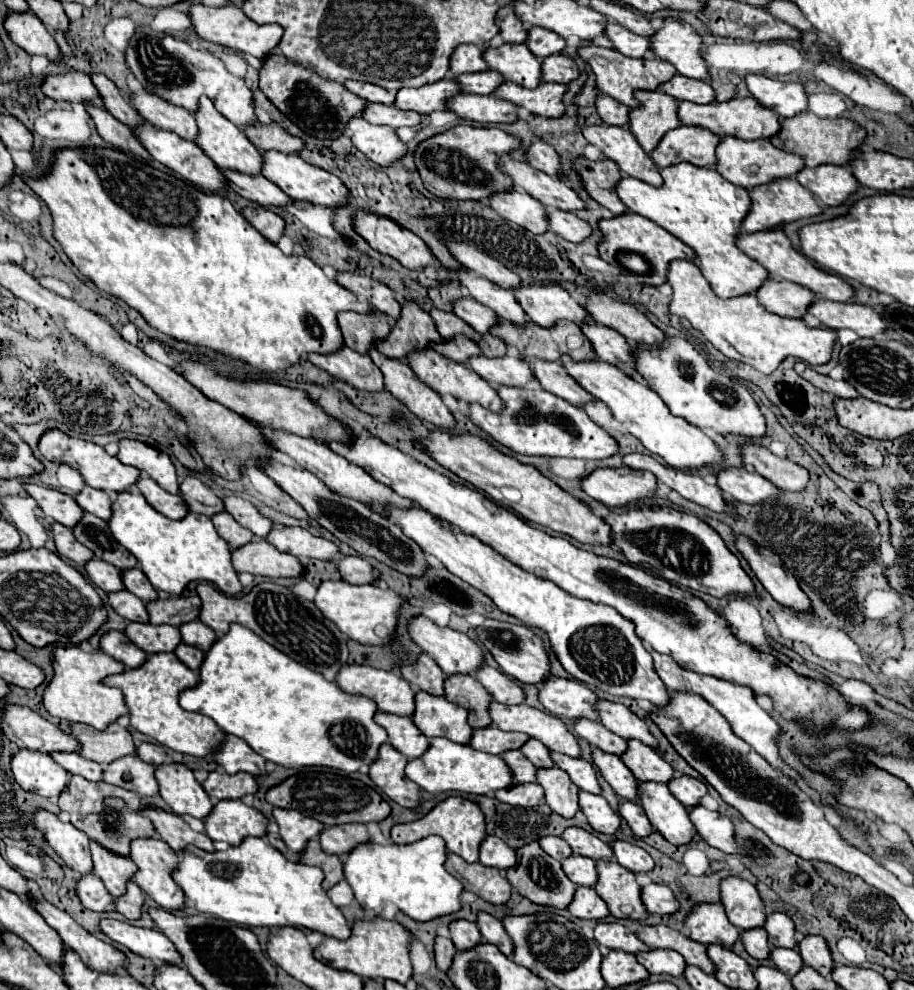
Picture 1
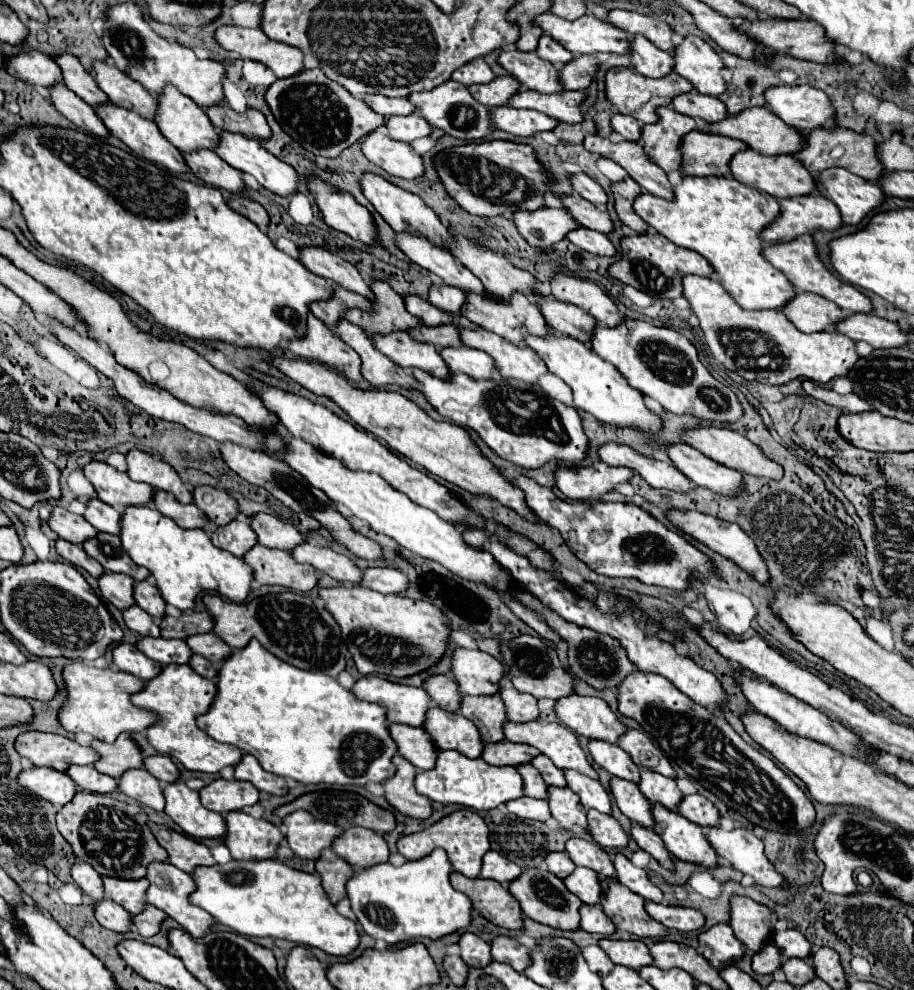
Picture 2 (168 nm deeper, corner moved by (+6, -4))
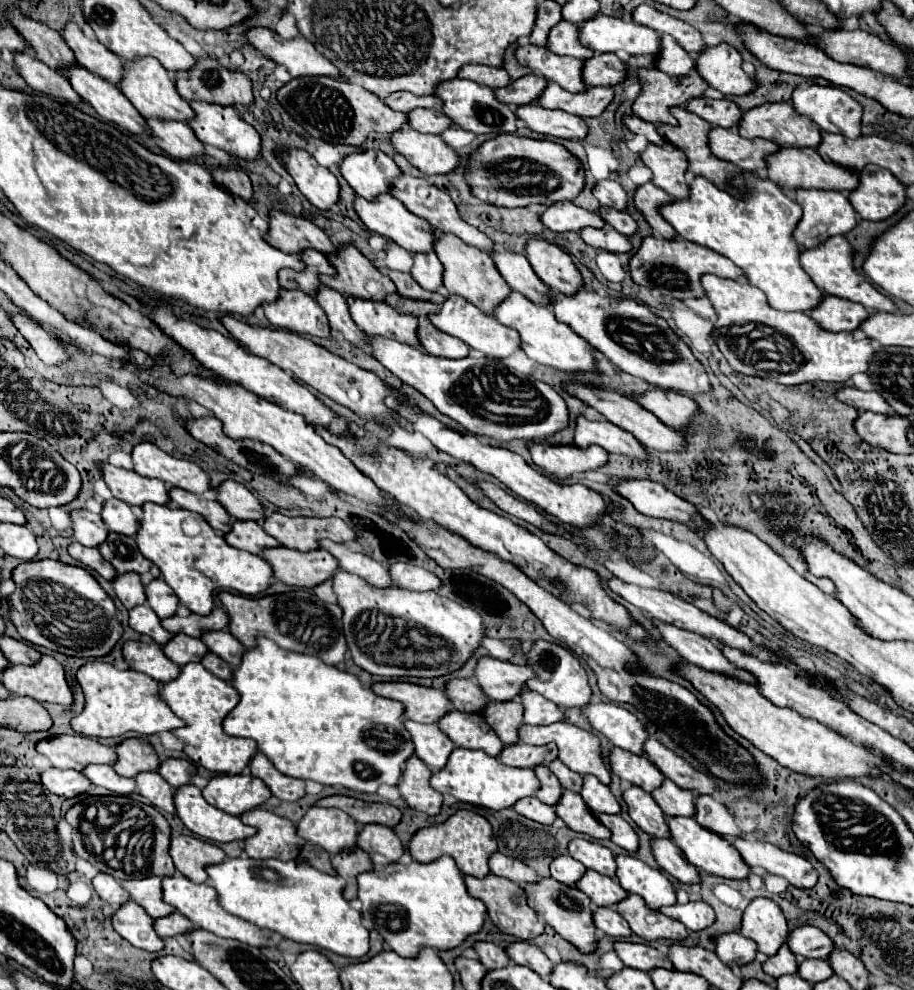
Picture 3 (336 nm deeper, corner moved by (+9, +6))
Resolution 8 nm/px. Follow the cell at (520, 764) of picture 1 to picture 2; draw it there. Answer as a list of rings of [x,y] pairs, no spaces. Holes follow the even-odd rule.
[[[530,763],[518,765],[518,773],[522,775],[522,781],[524,781],[524,795],[534,799],[546,799],[546,783]]]

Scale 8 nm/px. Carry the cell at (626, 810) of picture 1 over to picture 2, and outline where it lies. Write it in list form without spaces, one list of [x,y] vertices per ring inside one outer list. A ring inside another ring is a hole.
[[[634,823],[632,829],[630,829],[630,837],[638,843],[640,849],[644,849],[644,851],[650,853],[654,859],[658,859],[666,869],[672,869],[670,853],[668,853],[668,849],[664,847],[660,835],[656,835],[652,829],[646,829],[646,827]]]

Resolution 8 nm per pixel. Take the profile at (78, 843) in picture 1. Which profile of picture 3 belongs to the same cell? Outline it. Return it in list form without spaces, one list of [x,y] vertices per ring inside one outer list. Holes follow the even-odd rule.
[[[99,873],[99,875],[93,879],[93,887],[95,887],[97,895],[99,895],[103,901],[111,903],[113,907],[121,907],[121,905],[125,905],[125,903],[131,901],[131,895],[123,889],[121,881],[113,879],[111,875]]]

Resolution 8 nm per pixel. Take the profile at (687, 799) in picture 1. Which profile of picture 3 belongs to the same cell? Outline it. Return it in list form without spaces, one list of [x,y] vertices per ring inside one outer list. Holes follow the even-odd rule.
[[[697,797],[695,821],[699,825],[707,827],[709,831],[723,835],[723,837],[743,837],[745,835],[739,829],[735,817],[729,813],[729,809],[725,805],[721,805],[719,801],[715,801],[713,797],[709,797],[709,799]]]

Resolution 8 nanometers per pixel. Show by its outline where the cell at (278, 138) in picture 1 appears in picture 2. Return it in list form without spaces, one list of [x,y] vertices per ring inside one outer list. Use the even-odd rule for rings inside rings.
[[[228,105],[222,107],[212,107],[208,109],[210,119],[214,121],[218,131],[228,131],[228,133],[244,133],[246,137],[266,141],[272,137],[272,131],[268,127],[266,117],[260,111],[248,109],[244,113],[236,113]]]

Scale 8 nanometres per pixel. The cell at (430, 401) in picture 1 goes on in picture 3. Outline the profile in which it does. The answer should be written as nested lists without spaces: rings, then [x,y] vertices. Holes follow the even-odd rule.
[[[319,287],[317,293],[315,293],[315,299],[323,307],[323,311],[327,313],[331,327],[343,331],[345,339],[349,339],[353,345],[365,349],[365,345],[367,345],[365,343],[365,333],[361,333],[357,329],[357,325],[353,323],[353,319],[349,315],[347,299],[341,293],[333,291],[331,287]]]

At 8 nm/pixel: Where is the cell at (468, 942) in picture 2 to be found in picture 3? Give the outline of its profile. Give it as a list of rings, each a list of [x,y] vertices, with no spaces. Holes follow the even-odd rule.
[[[475,943],[475,951],[481,957],[481,963],[487,967],[487,971],[503,969],[511,963],[507,951],[495,943]]]

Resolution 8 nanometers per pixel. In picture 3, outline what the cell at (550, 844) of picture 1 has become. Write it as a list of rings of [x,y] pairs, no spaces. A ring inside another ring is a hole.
[[[563,855],[561,859],[555,859],[551,863],[551,877],[567,887],[575,887],[577,881],[585,875],[585,871],[587,869],[569,855]]]

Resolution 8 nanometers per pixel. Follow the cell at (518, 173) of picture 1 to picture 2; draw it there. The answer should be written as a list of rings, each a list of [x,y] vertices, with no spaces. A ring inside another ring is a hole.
[[[562,195],[560,201],[562,201],[564,209],[568,213],[572,213],[572,219],[578,225],[600,231],[600,233],[610,233],[612,231],[612,221],[610,221],[608,213],[600,211],[590,201],[586,201],[582,197],[576,197],[576,195]]]

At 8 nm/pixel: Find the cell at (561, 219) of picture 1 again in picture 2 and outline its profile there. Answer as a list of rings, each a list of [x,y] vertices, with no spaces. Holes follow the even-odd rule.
[[[576,227],[572,229],[566,239],[574,245],[578,245],[580,249],[588,251],[588,253],[594,253],[594,255],[614,255],[616,249],[614,245],[608,241],[608,237],[604,233],[598,233],[598,231],[590,231],[586,227]]]

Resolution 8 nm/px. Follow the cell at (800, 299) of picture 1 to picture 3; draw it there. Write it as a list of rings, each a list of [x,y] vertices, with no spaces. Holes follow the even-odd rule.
[[[825,295],[821,307],[817,311],[809,311],[809,315],[827,331],[855,331],[859,325],[873,315],[873,311],[867,311],[863,305]]]

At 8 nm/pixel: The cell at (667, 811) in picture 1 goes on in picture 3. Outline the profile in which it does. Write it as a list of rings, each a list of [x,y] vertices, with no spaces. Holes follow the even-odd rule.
[[[667,817],[667,823],[671,829],[671,839],[683,849],[689,863],[693,863],[697,869],[717,875],[717,877],[723,877],[723,879],[747,879],[751,875],[751,867],[741,859],[739,851],[721,835],[701,827],[695,819],[685,819],[685,817],[669,819]]]

